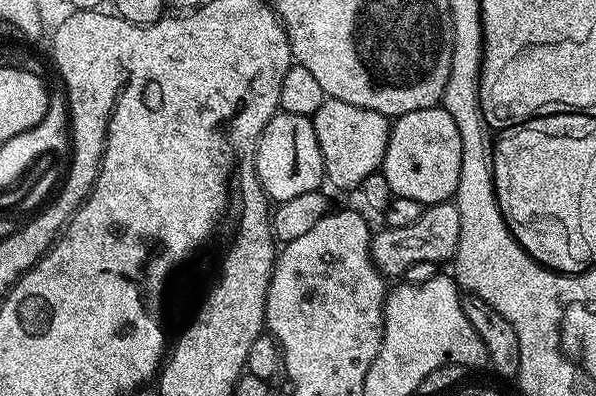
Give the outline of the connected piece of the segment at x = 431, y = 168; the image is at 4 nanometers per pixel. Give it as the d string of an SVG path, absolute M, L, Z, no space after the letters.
M444 105L419 108L419 112L392 119L380 172L387 178L393 196L415 200L425 208L438 206L456 195L462 168L463 140L459 140L459 127Z

